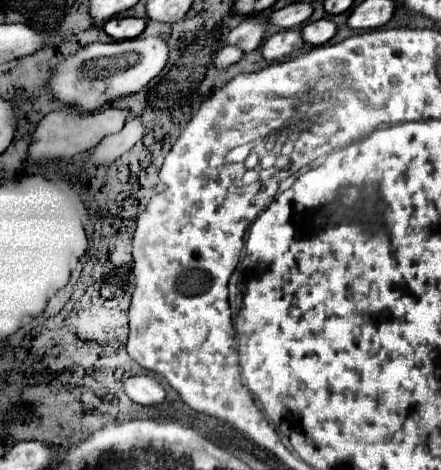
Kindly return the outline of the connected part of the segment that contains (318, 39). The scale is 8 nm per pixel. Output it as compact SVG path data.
M317 20L317 22L311 22L307 24L301 34L303 34L303 40L311 46L321 46L325 42L329 42L337 32L337 26L335 22L331 20Z

